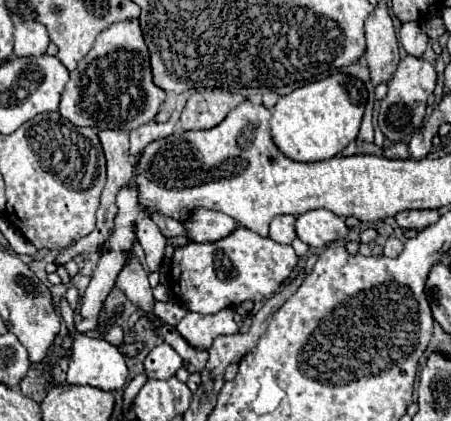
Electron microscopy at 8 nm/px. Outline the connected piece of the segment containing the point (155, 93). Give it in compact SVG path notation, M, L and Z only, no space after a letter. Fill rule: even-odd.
M138 18L134 20L122 20L106 28L98 34L98 40L94 48L78 62L76 70L70 72L70 80L66 82L60 98L60 114L70 120L74 126L90 126L98 130L134 130L150 120L154 120L158 106L164 102L166 92L154 86L152 72L150 72L150 60L148 60L148 48L142 38L142 30L138 26Z

